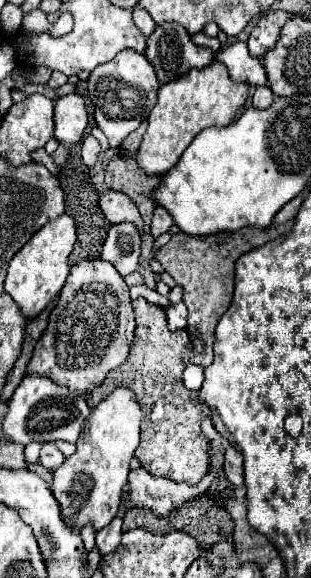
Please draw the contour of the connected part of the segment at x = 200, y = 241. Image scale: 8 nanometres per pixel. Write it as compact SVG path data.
M287 221L285 225L279 227L269 227L269 229L257 229L257 227L243 227L239 231L233 231L229 241L217 241L213 237L191 237L185 233L173 235L169 243L165 243L161 249L157 249L155 259L163 265L163 269L185 289L183 293L183 303L189 309L189 325L187 331L199 331L203 335L203 353L195 357L195 363L209 367L213 363L213 341L215 341L215 325L219 317L229 309L231 297L233 297L233 285L235 285L235 261L259 247L265 245L271 239L277 239L285 233L289 233L293 227L293 221Z

